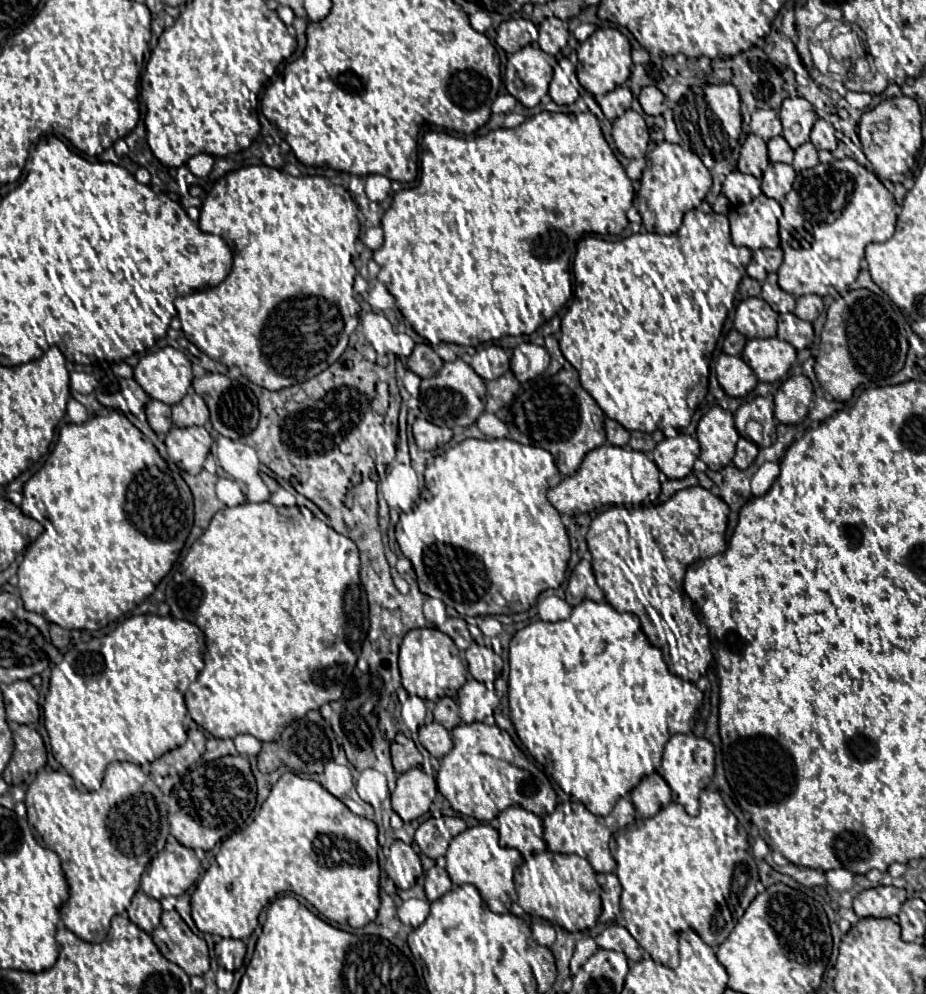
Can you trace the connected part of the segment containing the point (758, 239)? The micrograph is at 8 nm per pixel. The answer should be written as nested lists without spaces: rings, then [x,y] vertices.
[[[764,194],[750,204],[732,206],[728,220],[734,246],[746,246],[752,252],[758,248],[778,248],[778,220]]]

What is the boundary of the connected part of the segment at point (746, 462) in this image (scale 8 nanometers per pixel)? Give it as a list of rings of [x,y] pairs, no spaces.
[[[740,438],[738,444],[736,444],[734,466],[740,468],[740,470],[746,470],[754,462],[756,454],[758,454],[758,446],[752,440],[748,440],[748,438]]]

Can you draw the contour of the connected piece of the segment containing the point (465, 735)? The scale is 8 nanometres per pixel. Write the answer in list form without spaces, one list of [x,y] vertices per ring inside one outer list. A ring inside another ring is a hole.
[[[462,722],[450,734],[454,748],[442,758],[436,784],[456,812],[490,822],[508,806],[520,806],[536,816],[550,814],[556,808],[556,792],[550,780],[526,758],[506,730],[484,722]]]

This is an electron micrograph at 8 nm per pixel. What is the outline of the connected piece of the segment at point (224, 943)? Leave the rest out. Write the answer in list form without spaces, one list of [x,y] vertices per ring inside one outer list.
[[[223,939],[215,947],[218,962],[226,970],[233,972],[242,966],[246,955],[246,946],[239,939]]]

